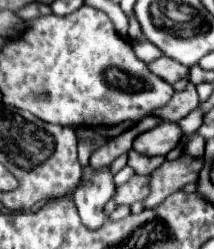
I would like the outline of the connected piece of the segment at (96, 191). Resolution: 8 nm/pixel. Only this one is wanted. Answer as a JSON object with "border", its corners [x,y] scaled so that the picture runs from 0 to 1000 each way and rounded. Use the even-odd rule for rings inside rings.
{"border":[[[421,667],[393,675],[393,731],[346,763],[346,819],[364,835],[374,884],[402,916],[467,916],[495,892],[486,827],[523,795],[523,771],[542,763],[533,707],[514,675],[486,675],[467,691],[439,691]]]}

